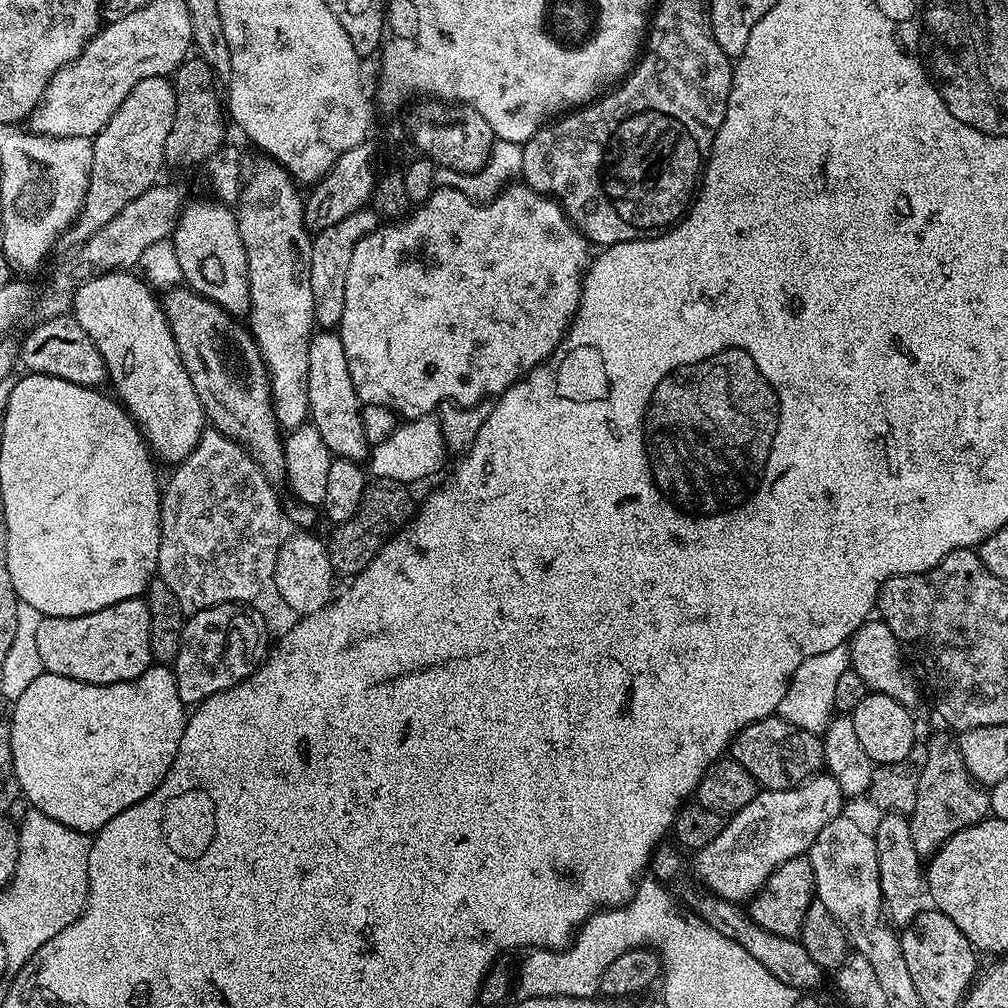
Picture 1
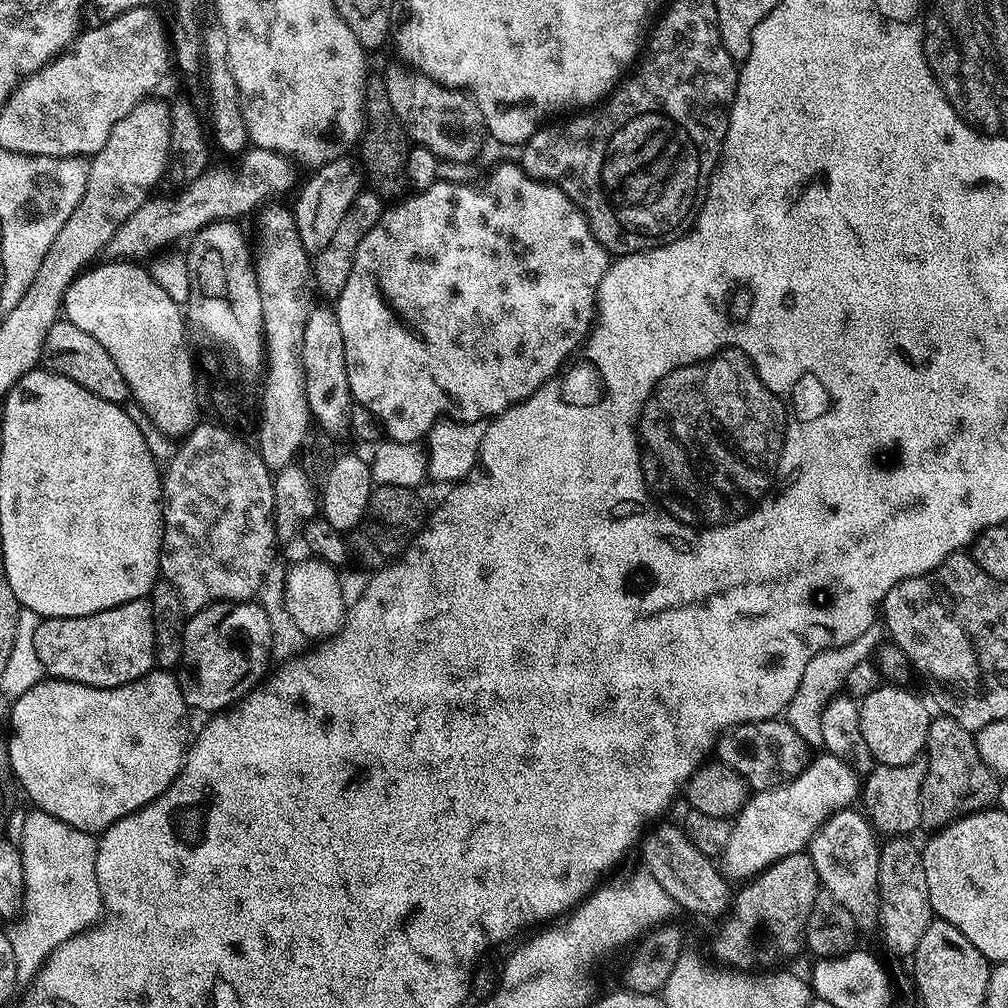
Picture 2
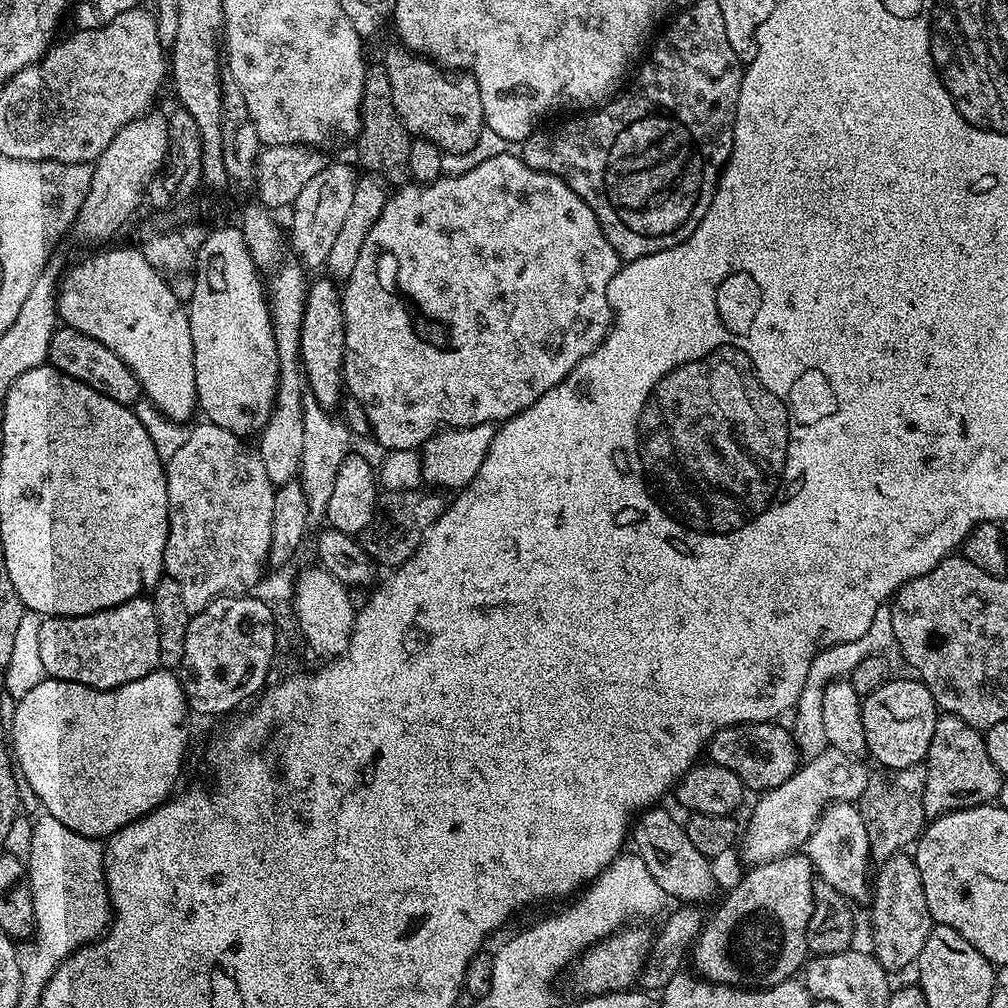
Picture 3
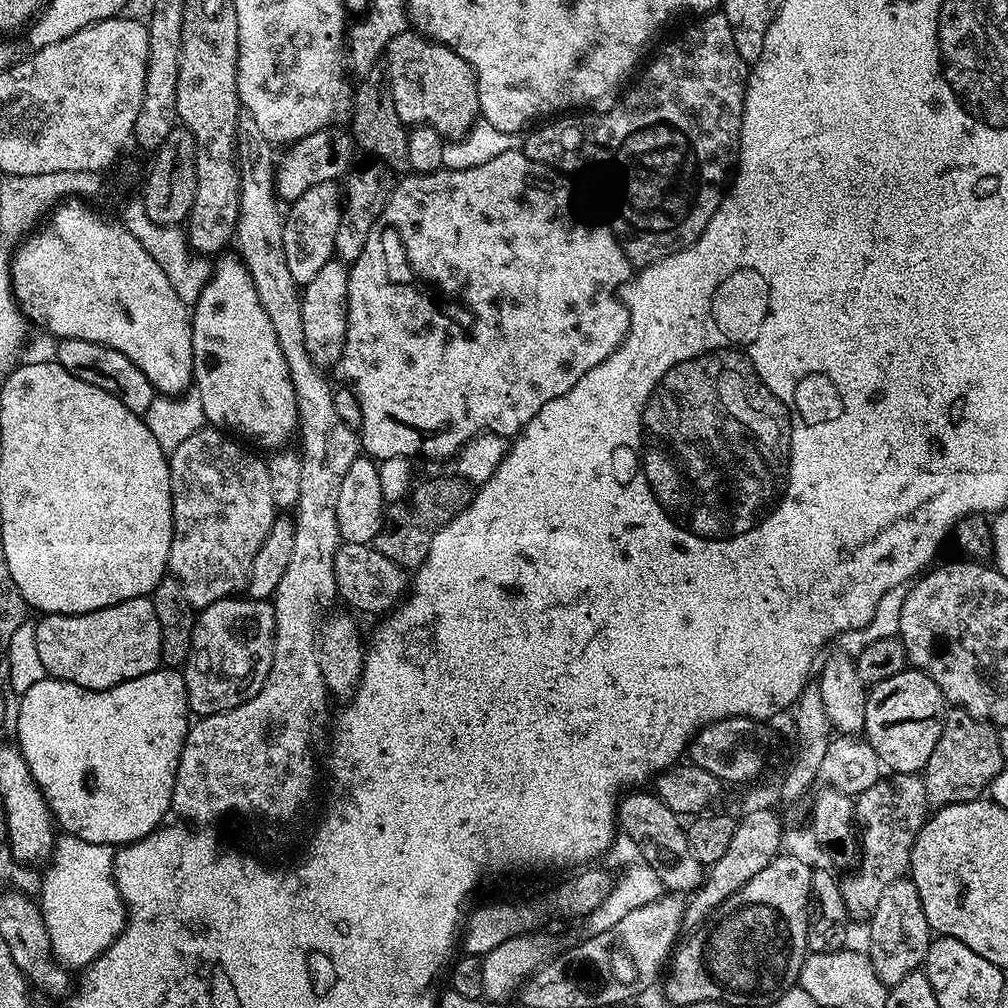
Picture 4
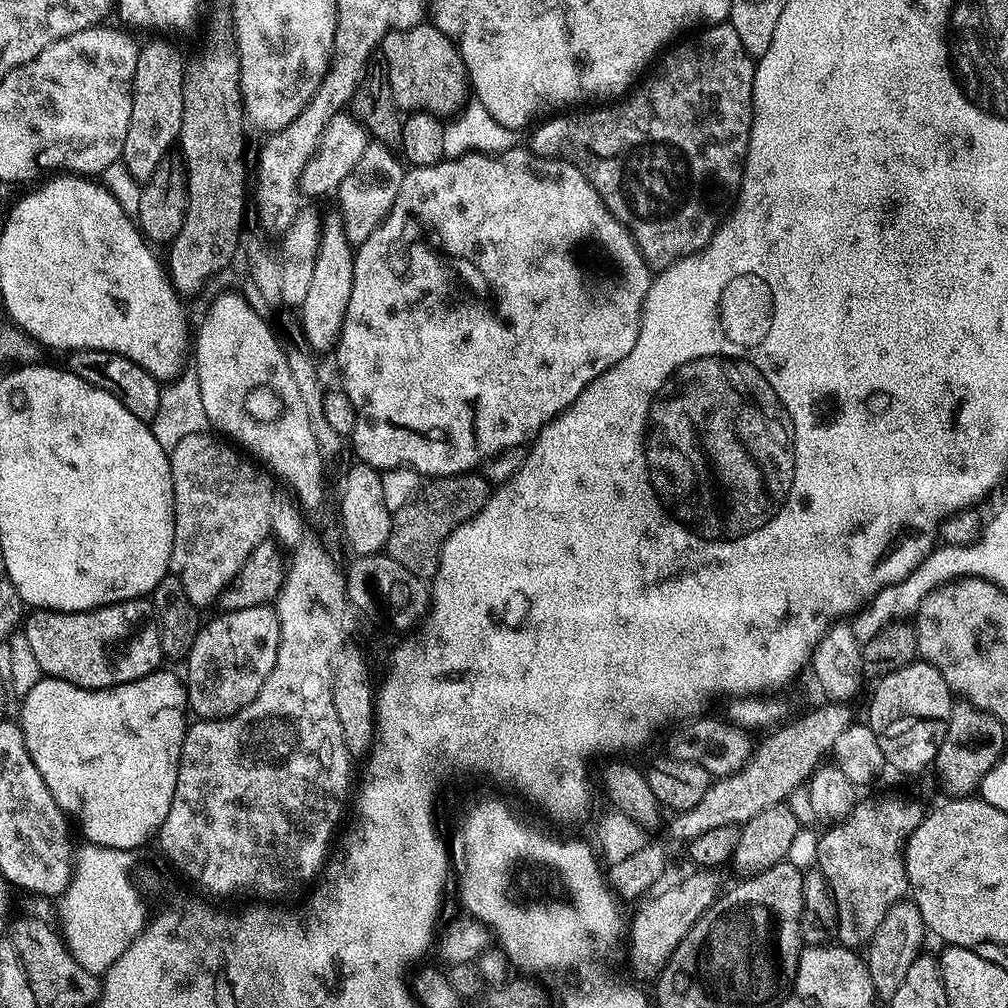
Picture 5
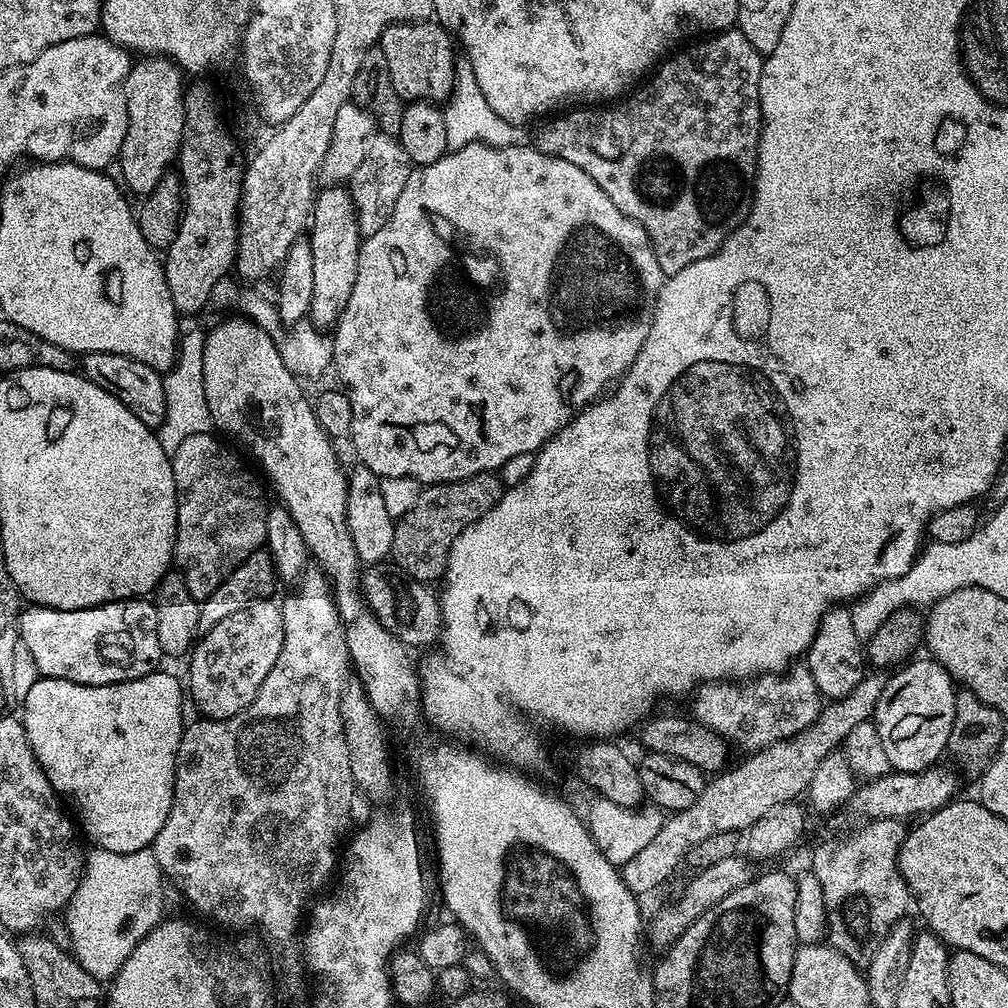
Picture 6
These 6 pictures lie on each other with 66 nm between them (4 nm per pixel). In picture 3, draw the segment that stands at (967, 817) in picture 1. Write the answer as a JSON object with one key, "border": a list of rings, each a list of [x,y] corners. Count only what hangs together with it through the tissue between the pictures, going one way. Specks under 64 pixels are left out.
{"border":[[[937,715],[934,738],[930,738],[930,750],[922,763],[926,766],[926,790],[922,794],[925,817],[935,818],[958,808],[991,804],[999,797],[1002,773],[990,762],[981,729],[962,722],[962,718]]]}

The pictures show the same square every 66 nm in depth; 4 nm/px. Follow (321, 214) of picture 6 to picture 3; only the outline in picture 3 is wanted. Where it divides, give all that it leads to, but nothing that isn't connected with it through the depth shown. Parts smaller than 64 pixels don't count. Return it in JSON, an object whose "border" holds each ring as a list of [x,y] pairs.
{"border":[[[331,279],[311,281],[302,318],[302,338],[300,339],[300,363],[306,379],[307,391],[323,408],[335,409],[344,400],[344,306],[342,292]]]}

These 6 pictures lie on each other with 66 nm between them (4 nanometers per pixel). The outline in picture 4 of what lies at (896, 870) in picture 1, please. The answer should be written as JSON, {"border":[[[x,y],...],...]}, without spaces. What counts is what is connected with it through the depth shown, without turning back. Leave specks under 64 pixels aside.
{"border":[[[901,878],[886,888],[869,917],[868,926],[870,934],[866,954],[874,966],[874,972],[885,985],[896,985],[906,974],[917,971],[923,965],[932,941],[932,931],[922,911],[917,887],[911,879]]]}

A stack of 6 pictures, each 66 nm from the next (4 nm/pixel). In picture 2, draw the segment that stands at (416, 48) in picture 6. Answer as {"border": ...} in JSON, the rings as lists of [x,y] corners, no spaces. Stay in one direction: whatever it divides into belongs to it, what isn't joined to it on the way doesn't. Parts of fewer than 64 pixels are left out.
{"border":[[[396,64],[390,65],[382,73],[382,79],[390,106],[394,106],[394,114],[407,132],[409,141],[430,150],[441,161],[471,165],[471,160],[476,155],[477,159],[486,148],[484,115],[482,110],[478,110],[476,101],[461,89],[447,88],[407,66]]]}

